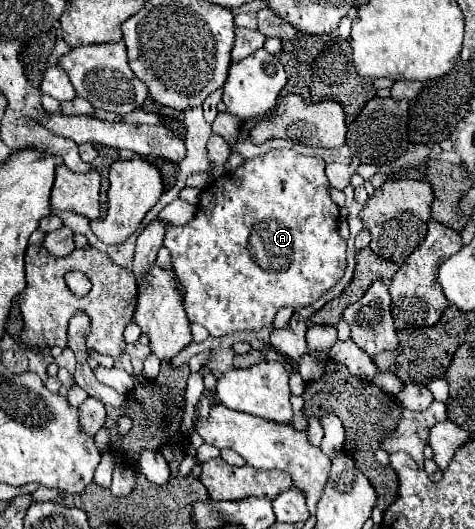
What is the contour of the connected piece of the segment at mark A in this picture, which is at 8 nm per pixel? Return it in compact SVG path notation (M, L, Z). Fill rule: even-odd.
M272 149L260 157L246 159L236 171L214 179L210 183L210 187L206 187L202 191L202 195L198 199L198 211L192 217L192 221L188 221L186 225L166 223L164 247L170 251L174 273L186 289L184 309L186 309L186 315L192 323L200 323L202 327L206 327L212 337L224 337L224 335L232 335L232 333L240 333L240 331L260 331L262 327L272 325L278 309L282 309L282 307L290 307L290 309L308 307L308 305L316 303L326 291L330 291L340 281L340 277L346 271L346 241L338 233L340 211L336 211L336 203L330 199L330 193L328 193L330 183L326 179L324 165L326 163L320 157L308 157L308 155L302 155L294 149Z

